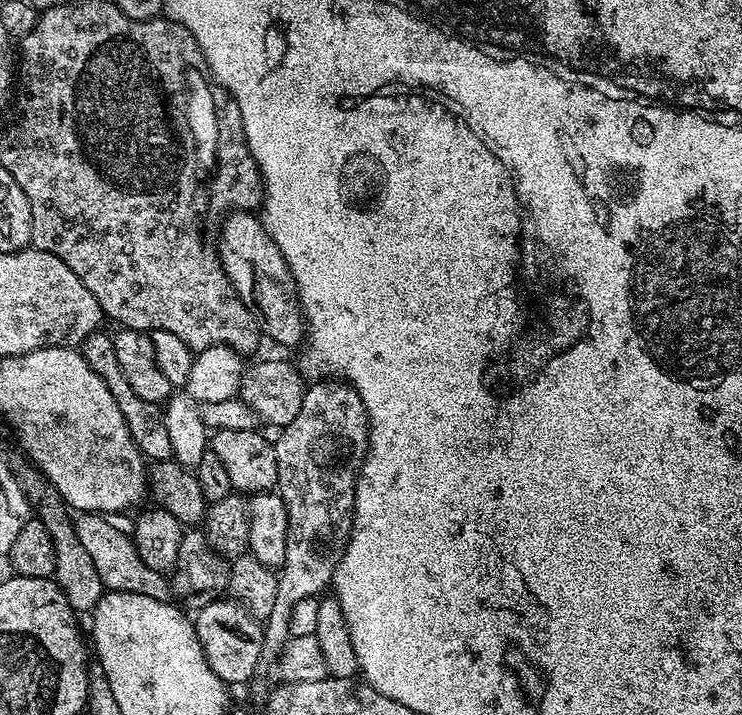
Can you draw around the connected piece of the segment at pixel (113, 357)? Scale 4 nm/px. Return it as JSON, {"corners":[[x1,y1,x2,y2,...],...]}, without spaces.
{"corners":[[104,330,90,333,84,339,82,355,90,370,94,370,94,374,98,374,102,382,106,382,106,390,110,390,114,402,118,402,118,410,122,410,122,418,130,430,130,438,138,446,141,456,152,462,173,459,170,430,166,430,164,408,154,402,146,402,146,398,138,398,138,394,134,394,130,382,126,382,126,374,122,374,122,366,118,366,118,354,114,354,112,336,104,333]]}

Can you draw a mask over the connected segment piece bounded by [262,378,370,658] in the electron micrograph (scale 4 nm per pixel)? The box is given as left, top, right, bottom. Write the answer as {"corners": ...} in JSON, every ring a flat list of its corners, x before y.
{"corners":[[326,378,316,385,309,387,304,394,302,402,302,410,298,410,298,418,294,418,294,422,290,422,279,433,280,437,275,437,274,447,276,449,276,457,278,458,278,495,284,500,286,506,286,514,288,515,288,533,286,534,286,562,283,568,279,569,278,575,278,602,274,602,274,610,270,610,268,619,263,625,264,634,264,656,268,658,276,658,286,648,290,640,290,610,302,598,310,598,311,596,319,597,324,591,324,587,332,584,332,575,336,573,338,562,344,553,344,547,348,545,348,537,352,535,352,508,356,505,356,479,360,477,360,467,364,464,364,457,368,455,368,411,362,402,362,398,356,393,356,389,347,382,341,382,336,378]]}

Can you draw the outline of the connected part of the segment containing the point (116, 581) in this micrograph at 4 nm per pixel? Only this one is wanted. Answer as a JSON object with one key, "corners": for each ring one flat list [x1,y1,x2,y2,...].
{"corners":[[80,514,75,517,74,525,78,541,86,548,94,567,101,576,105,589,113,592,133,592,149,596,155,600,168,600,170,584,161,573,150,570,142,558,138,558,131,535,111,524,111,519,100,514]]}

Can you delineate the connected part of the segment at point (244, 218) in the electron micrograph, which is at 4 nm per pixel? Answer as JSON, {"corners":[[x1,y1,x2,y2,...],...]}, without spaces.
{"corners":[[229,212,218,232,218,251,224,273,230,278,242,302,256,313,265,337,284,348,303,345,306,340,306,317,297,299,296,280,288,269,282,250,270,238,259,215,252,212]]}

